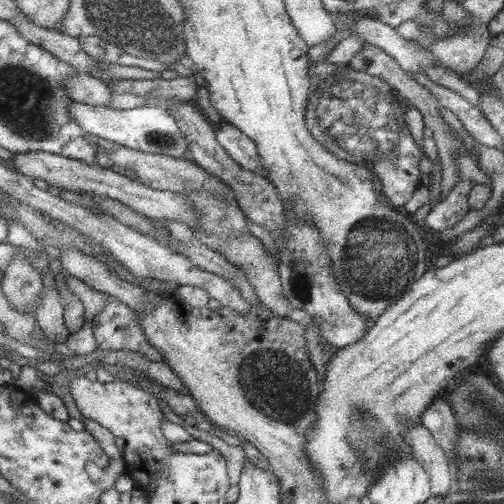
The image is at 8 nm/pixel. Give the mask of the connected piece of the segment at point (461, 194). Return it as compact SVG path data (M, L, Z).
M469 180L459 181L445 198L431 207L424 224L436 231L445 230L457 224L470 209L467 206L467 193L471 187Z

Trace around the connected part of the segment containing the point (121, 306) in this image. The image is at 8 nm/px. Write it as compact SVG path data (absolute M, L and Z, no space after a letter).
M105 295L103 307L89 322L95 339L94 350L128 350L141 354L149 362L163 361L159 350L148 344L139 322L136 312L123 301Z

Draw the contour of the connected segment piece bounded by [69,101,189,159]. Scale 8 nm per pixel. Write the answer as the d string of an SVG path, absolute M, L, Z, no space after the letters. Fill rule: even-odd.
M72 101L69 103L69 113L85 133L109 142L116 142L130 149L176 159L186 156L189 150L188 140L181 134L175 118L157 106L143 105L129 110L117 110L108 106L98 107Z

